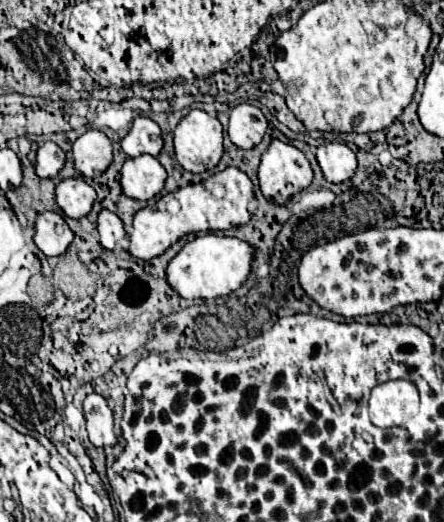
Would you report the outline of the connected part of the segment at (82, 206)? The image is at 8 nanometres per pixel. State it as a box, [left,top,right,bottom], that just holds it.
[56,179,96,219]

